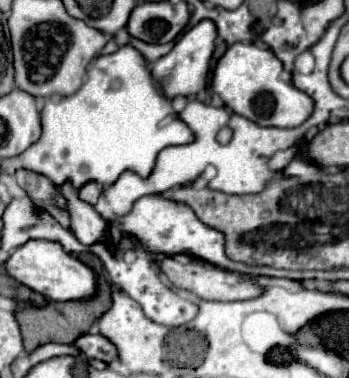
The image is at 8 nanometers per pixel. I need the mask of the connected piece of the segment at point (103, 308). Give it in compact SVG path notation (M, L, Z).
M98 278L98 292L96 298L88 302L50 302L46 308L24 308L16 314L22 338L24 338L24 350L26 354L34 352L42 344L58 342L58 344L74 344L82 334L88 334L90 326L98 322L102 314L106 314L112 308L112 292L106 278Z

